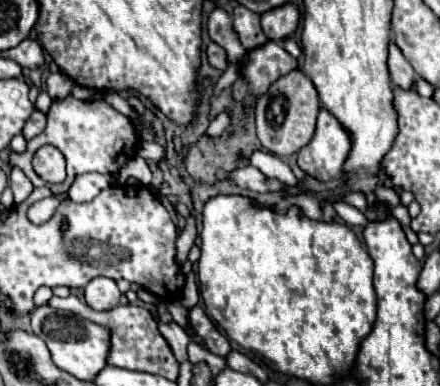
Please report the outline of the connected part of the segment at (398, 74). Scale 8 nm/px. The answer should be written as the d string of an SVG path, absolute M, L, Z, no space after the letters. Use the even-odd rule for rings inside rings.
M391 41L389 43L389 61L387 61L387 65L389 65L389 73L391 73L391 81L393 81L393 85L397 85L397 87L401 87L401 89L411 89L411 85L413 85L413 77L415 77L415 71L413 71L413 67L409 65L409 61L403 57L403 53L399 51L399 47Z

